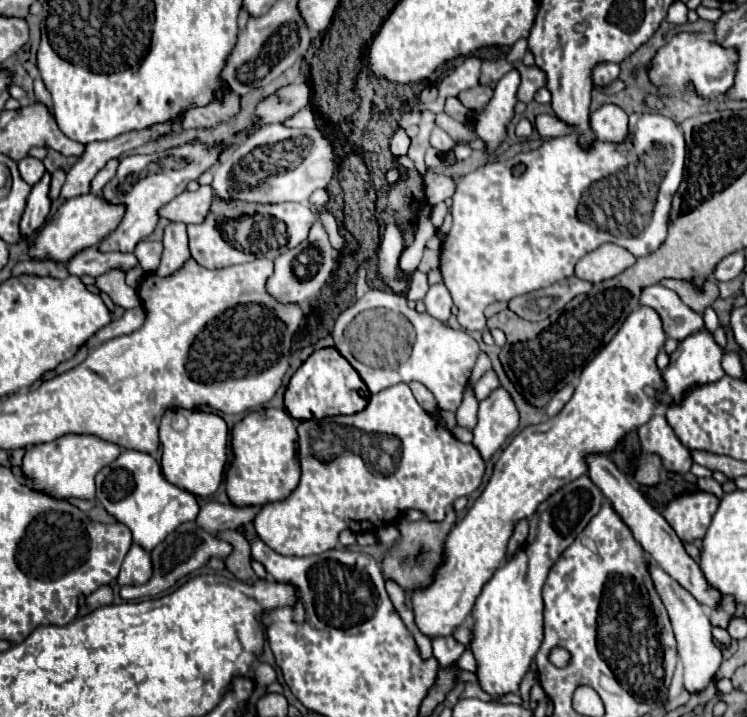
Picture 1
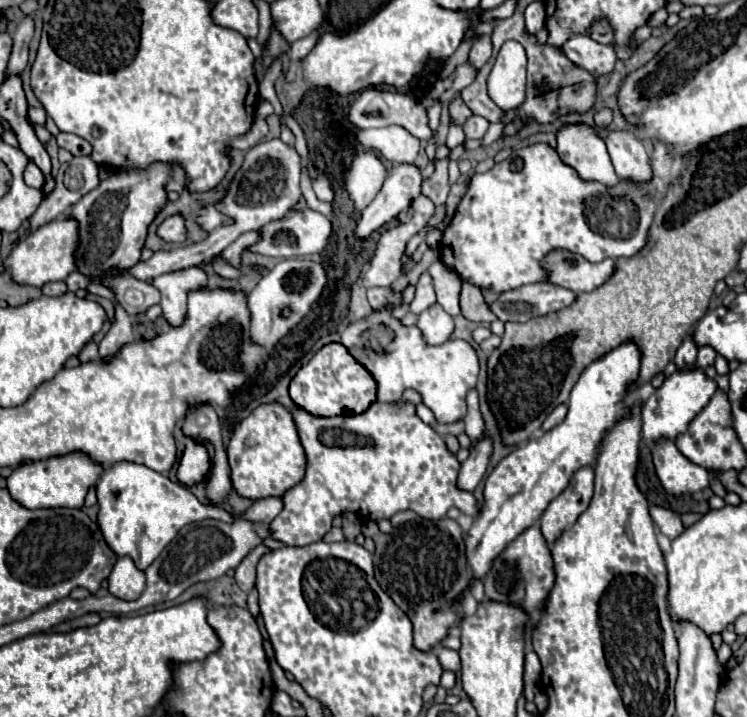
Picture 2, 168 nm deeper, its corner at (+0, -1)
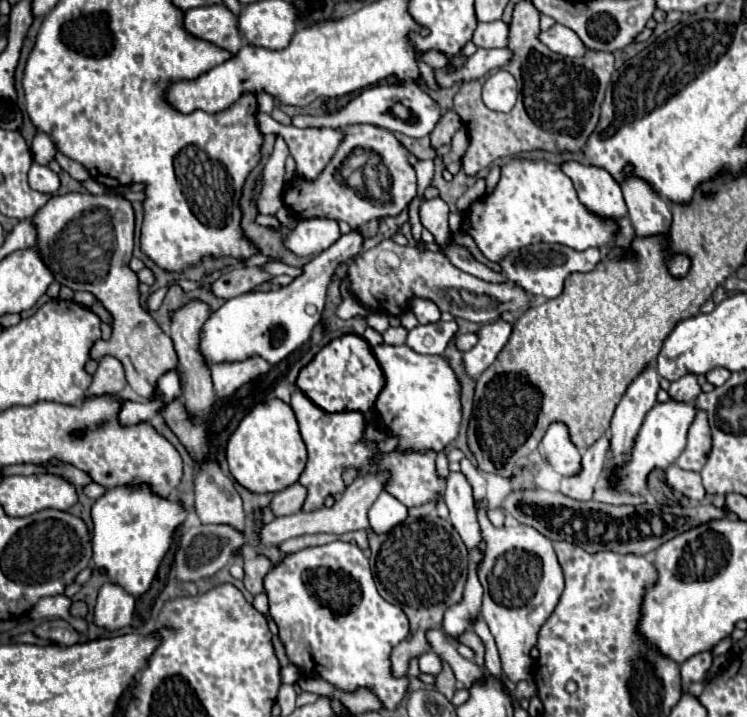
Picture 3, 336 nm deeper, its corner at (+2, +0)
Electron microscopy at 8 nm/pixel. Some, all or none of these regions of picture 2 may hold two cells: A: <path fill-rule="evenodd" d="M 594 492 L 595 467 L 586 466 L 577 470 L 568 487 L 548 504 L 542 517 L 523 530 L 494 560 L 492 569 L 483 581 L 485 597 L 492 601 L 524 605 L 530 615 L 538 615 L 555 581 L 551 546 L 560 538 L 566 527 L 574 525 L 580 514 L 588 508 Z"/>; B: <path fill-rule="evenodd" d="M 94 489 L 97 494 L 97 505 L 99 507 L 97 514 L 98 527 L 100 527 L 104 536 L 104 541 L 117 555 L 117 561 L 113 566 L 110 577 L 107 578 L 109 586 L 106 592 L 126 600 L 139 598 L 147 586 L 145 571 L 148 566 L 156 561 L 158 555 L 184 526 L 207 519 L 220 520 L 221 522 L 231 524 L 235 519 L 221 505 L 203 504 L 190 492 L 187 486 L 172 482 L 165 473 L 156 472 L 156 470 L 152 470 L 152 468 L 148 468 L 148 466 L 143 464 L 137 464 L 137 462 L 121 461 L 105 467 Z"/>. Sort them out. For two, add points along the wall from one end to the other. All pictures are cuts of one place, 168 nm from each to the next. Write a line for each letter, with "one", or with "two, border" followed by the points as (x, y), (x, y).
A: two, border (539, 519), (541, 535), (550, 547)
B: two, border (117, 557), (127, 555), (144, 571)

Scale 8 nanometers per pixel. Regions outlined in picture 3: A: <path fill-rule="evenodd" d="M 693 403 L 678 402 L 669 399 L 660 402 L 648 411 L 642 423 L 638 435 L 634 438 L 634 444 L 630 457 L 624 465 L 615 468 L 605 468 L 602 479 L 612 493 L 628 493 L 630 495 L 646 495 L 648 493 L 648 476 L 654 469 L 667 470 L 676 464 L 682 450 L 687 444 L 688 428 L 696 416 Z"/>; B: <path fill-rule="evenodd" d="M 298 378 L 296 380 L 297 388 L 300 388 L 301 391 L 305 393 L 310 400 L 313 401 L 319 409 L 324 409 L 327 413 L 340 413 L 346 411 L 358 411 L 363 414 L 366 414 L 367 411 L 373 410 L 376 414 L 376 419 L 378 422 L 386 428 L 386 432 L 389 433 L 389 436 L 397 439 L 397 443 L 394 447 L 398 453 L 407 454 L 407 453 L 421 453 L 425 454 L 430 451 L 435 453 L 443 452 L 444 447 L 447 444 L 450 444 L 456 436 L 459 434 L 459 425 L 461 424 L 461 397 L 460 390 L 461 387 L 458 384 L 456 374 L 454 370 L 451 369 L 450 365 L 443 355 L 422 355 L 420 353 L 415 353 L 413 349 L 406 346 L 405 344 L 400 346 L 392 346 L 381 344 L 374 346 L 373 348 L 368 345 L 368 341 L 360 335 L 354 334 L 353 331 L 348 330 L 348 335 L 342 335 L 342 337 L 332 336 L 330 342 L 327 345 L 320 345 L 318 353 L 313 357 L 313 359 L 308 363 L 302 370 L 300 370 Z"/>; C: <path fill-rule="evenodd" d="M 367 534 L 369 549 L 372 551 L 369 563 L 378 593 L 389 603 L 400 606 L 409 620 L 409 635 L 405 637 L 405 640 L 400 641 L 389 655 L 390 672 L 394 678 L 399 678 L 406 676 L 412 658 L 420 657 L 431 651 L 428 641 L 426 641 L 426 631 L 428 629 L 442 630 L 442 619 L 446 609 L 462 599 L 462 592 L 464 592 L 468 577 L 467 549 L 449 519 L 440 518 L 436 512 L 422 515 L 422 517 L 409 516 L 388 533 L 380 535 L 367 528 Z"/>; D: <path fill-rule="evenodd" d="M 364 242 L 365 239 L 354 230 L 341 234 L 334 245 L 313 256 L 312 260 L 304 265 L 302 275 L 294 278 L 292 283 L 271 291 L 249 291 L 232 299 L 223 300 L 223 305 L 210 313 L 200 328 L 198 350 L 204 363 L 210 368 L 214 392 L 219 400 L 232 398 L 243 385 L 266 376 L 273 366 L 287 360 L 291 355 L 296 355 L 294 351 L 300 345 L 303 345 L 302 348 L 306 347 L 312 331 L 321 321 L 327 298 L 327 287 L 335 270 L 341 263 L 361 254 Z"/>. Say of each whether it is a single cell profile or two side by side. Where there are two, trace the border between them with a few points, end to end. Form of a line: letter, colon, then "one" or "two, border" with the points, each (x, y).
A: one
B: two, border (373, 348), (373, 355), (385, 379), (385, 383), (375, 398), (373, 409)
C: one
D: two, border (272, 366), (261, 356), (250, 356), (238, 362), (224, 361), (217, 363), (210, 368)

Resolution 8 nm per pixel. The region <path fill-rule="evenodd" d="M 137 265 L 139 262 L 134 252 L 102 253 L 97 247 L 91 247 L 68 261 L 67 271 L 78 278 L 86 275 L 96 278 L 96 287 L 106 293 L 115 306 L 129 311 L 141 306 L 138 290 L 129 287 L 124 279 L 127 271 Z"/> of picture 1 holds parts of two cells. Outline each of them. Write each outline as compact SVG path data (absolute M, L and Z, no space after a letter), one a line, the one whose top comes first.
M97 247L84 249L84 252L77 253L68 261L67 271L69 275L81 278L90 276L93 278L104 275L109 271L117 269L125 274L130 269L139 265L138 258L132 253L109 252L102 253Z
M114 269L96 278L95 285L98 289L114 302L115 306L129 311L141 306L141 299L138 290L129 287L124 279L125 273Z

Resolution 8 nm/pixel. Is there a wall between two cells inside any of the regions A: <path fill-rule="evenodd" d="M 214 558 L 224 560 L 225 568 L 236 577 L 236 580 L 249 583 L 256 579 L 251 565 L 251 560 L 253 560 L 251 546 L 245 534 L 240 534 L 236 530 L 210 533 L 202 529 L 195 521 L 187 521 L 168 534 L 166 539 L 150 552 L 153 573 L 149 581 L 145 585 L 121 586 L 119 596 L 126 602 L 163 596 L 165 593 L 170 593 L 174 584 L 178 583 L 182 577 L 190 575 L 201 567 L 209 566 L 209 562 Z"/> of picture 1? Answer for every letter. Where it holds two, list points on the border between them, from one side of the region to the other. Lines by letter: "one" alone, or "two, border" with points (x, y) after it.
A: two, border (217, 534), (218, 537), (225, 540), (232, 547), (231, 553), (223, 559)

